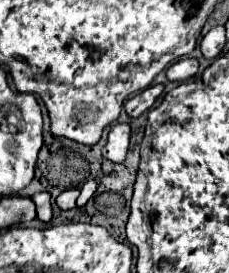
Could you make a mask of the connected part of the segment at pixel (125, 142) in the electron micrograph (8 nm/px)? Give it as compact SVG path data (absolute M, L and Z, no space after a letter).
M118 123L118 125L114 125L110 129L108 143L102 149L104 159L110 159L114 163L122 163L126 159L128 149L130 149L130 133L132 133L130 123Z

